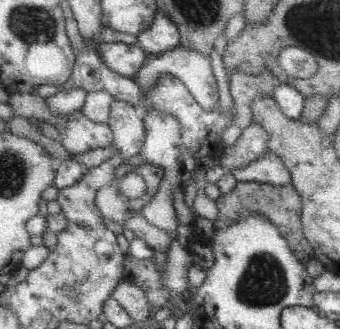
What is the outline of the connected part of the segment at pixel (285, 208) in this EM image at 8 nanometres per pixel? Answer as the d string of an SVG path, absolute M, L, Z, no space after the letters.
M255 181L236 182L229 193L220 194L214 202L218 209L217 218L212 221L212 227L215 230L225 229L227 225L245 219L247 215L259 215L279 229L279 233L289 245L292 256L301 266L305 267L307 262L314 258L315 252L305 239L300 222L302 203L299 194L291 184L279 186Z

